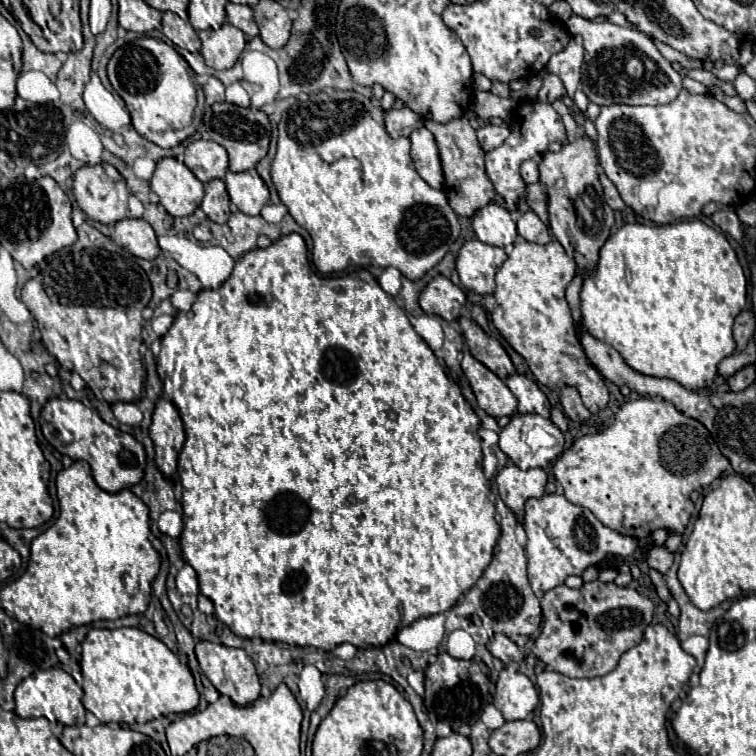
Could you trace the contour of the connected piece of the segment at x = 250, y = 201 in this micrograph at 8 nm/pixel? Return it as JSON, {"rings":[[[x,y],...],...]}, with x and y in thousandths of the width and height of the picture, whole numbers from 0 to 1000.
{"rings":[[[327,225],[316,230],[300,228],[298,246],[306,270],[311,270],[321,283],[340,286],[345,275],[356,267],[356,251],[337,225]]]}

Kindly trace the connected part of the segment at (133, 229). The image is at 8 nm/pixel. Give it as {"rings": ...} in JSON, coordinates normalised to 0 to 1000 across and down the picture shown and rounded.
{"rings":[[[165,288],[152,296],[147,317],[189,344],[205,344],[213,336],[202,302],[187,288]]]}

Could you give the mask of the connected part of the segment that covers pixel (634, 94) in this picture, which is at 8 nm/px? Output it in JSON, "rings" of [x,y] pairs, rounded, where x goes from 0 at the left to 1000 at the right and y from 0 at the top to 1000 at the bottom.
{"rings":[[[763,24],[761,42],[771,48],[774,85],[769,101],[769,119],[792,140],[803,138],[853,138],[874,140],[890,135],[903,119],[903,103],[890,93],[861,50],[845,40],[824,42],[821,34],[806,29],[782,29]]]}

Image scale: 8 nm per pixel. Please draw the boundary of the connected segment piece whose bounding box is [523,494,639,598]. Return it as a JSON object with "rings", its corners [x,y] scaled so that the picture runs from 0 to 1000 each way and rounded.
{"rings":[[[739,653],[700,659],[694,664],[692,698],[697,706],[697,759],[710,791],[716,791],[729,778],[742,775],[750,762],[769,762],[774,751],[798,743],[803,735],[835,735],[845,720],[840,712],[806,701],[784,683],[784,677],[771,669],[755,667],[747,656]]]}

